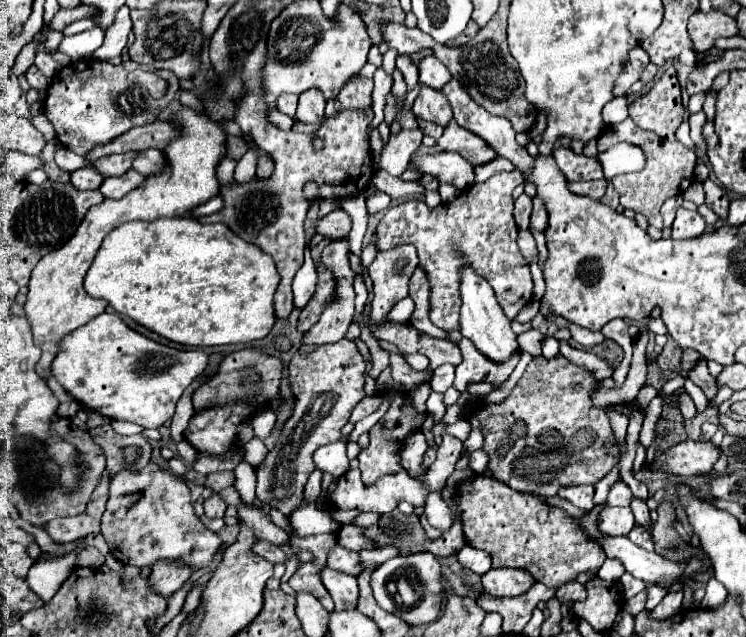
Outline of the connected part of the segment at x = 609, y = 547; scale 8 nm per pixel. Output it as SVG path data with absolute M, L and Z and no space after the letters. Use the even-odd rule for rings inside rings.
M595 506L584 518L574 518L574 522L576 522L576 526L578 526L590 540L594 540L596 544L600 544L600 548L606 552L608 558L620 560L620 562L624 564L626 572L630 572L634 578L644 580L644 582L650 582L650 584L652 584L652 582L672 582L674 578L678 578L678 576L684 572L686 564L670 562L670 560L658 556L656 552L646 552L646 550L642 550L642 548L636 548L636 544L632 544L632 542L628 540L628 536L608 536L608 534L602 534L602 530L598 528L596 522L598 522L599 512L603 509L604 506Z

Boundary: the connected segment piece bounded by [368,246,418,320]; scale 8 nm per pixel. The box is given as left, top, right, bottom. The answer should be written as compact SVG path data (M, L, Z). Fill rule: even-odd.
M414 246L404 248L392 248L386 252L378 252L374 262L370 264L368 272L374 284L374 300L372 300L372 318L382 320L386 312L402 298L408 296L408 280L410 272L414 272L418 266L418 254L414 252ZM408 258L408 266L404 274L396 274L394 262Z

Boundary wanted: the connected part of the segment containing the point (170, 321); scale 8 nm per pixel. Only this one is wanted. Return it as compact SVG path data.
M158 218L154 222L126 222L102 242L84 288L144 328L184 346L252 344L264 340L274 322L274 292L280 276L270 254L244 242L226 224L200 224L192 218Z

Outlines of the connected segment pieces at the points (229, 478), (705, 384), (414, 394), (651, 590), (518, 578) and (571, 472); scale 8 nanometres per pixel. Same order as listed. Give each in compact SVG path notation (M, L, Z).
M222 472L222 474L208 474L206 476L206 488L210 488L212 492L220 492L228 486L234 484L234 474L232 472Z
M702 360L702 362L698 362L696 364L696 368L694 370L690 370L690 376L688 376L696 386L700 386L702 390L704 390L704 394L706 394L706 398L708 400L714 400L714 396L716 396L716 392L718 392L718 388L716 388L716 380L710 376L710 372L708 372L708 366L706 366L706 360Z
M422 384L422 386L418 386L418 388L414 388L412 392L410 392L410 400L414 402L414 410L418 412L418 414L426 414L426 400L428 400L428 396L430 396L430 386L428 384Z
M648 586L646 588L646 606L644 606L644 610L652 610L662 598L664 598L664 594L666 594L666 590L664 588L658 588L658 586Z
M496 568L482 576L484 590L494 598L516 598L522 596L534 578L526 570L512 570L512 568Z
M564 356L532 358L528 370L502 404L480 404L478 418L486 436L484 450L492 456L490 474L518 492L532 492L540 496L556 496L564 486L564 474L566 486L596 484L598 480L602 480L618 464L620 448L606 414L612 404L604 408L596 408L592 404L592 394L596 392L596 388L598 380L590 376L586 368L570 364L570 360L566 360Z

